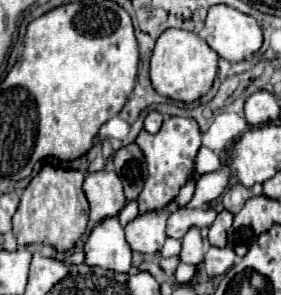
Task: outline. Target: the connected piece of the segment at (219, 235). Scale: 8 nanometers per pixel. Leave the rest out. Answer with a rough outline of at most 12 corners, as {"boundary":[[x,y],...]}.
{"boundary":[[223,210],[209,228],[211,246],[223,248],[233,214]]}

